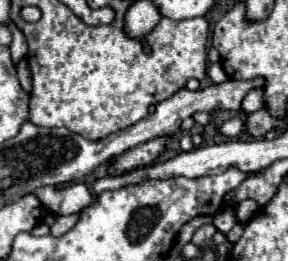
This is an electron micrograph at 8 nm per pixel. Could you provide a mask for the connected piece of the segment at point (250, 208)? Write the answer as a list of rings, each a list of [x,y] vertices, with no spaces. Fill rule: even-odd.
[[[246,198],[246,200],[242,200],[242,202],[238,202],[236,204],[236,210],[242,210],[242,217],[238,218],[240,222],[246,223],[256,212],[258,212],[258,202],[254,202],[254,200],[250,200],[250,198]]]

